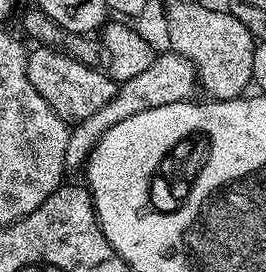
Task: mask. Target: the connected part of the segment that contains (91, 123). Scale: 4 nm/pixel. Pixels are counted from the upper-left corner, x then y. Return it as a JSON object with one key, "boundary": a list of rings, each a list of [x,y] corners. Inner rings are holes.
{"boundary":[[[173,53],[165,54],[155,54],[152,65],[148,65],[148,69],[144,69],[144,73],[136,73],[136,77],[125,80],[114,94],[114,99],[108,101],[108,105],[104,105],[104,109],[92,113],[92,117],[81,120],[71,130],[66,154],[67,168],[81,168],[89,159],[92,149],[100,141],[102,134],[112,125],[116,125],[120,121],[128,121],[128,117],[136,117],[136,113],[144,113],[153,107],[172,105],[172,101],[195,98],[194,91],[196,92],[198,87],[198,77],[194,66],[184,57]]]}

